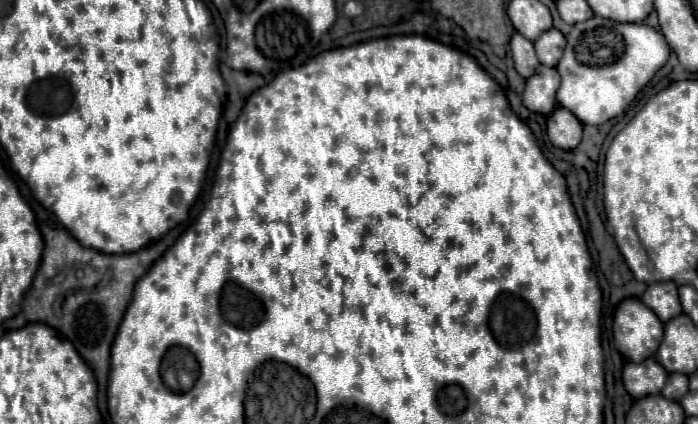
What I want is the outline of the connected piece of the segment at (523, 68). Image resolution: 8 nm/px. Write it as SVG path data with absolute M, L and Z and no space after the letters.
M514 33L510 39L510 51L512 51L512 59L514 59L514 67L516 71L528 79L528 75L532 75L532 71L536 71L538 57L534 53L534 43L530 39L526 39L520 33Z

